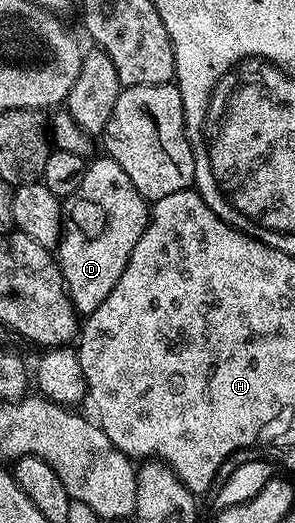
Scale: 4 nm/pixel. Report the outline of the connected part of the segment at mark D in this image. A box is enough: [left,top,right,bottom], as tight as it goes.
[56,156,150,316]

